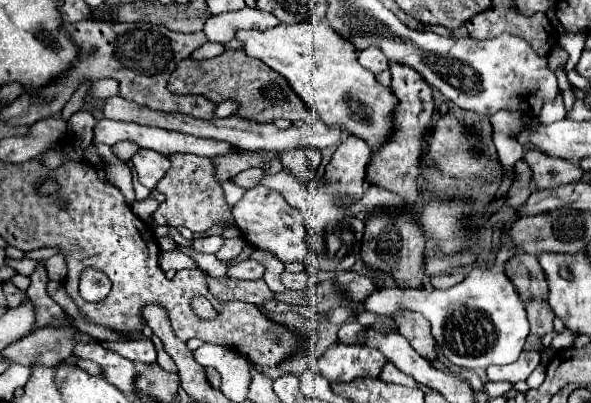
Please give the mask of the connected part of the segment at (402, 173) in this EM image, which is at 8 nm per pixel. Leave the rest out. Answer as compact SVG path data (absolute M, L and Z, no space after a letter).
M390 63L390 73L392 73L390 89L400 99L396 113L394 113L396 131L392 135L392 141L388 141L378 153L372 153L372 161L370 161L370 169L368 169L368 181L372 185L384 187L384 189L390 189L390 191L402 195L408 201L408 205L416 205L414 201L418 199L418 175L422 173L420 155L422 155L424 135L428 133L430 123L432 123L434 99L432 99L430 85L414 69L408 69L406 65Z

